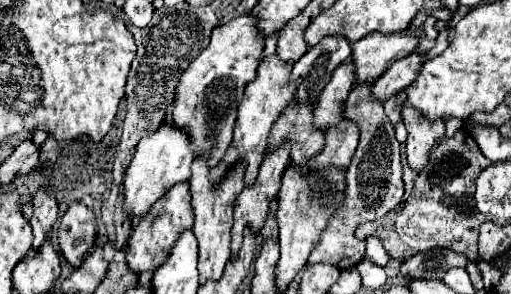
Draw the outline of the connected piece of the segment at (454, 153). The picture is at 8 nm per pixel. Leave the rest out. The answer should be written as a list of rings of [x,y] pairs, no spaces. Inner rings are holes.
[[[458,131],[454,137],[446,137],[442,147],[434,151],[426,169],[414,181],[414,193],[406,205],[394,209],[382,219],[362,223],[356,229],[356,237],[364,239],[376,235],[384,241],[384,247],[394,259],[410,259],[420,251],[428,251],[436,245],[452,247],[470,261],[478,259],[478,227],[484,223],[484,213],[474,209],[474,181],[482,167],[486,169],[492,161],[484,157],[474,137],[468,131]],[[462,161],[462,163],[460,163]]]

